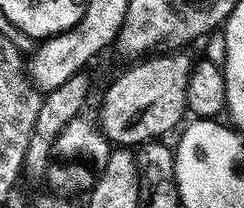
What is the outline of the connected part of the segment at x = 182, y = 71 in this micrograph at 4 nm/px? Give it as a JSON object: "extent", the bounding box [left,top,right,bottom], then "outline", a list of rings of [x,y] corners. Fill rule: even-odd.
{"extent":[98,50,194,146],"outline":[[[173,50],[145,56],[135,62],[129,63],[127,65],[128,69],[105,90],[104,97],[100,100],[100,120],[98,119],[98,127],[112,146],[139,146],[142,144],[149,144],[151,140],[160,140],[164,138],[167,132],[173,131],[172,133],[175,133],[177,129],[181,127],[182,121],[185,119],[183,116],[186,116],[188,112],[188,107],[186,106],[186,82],[190,82],[190,74],[192,73],[192,66],[194,63],[193,57],[188,57],[188,54],[189,53],[184,50]]]}

